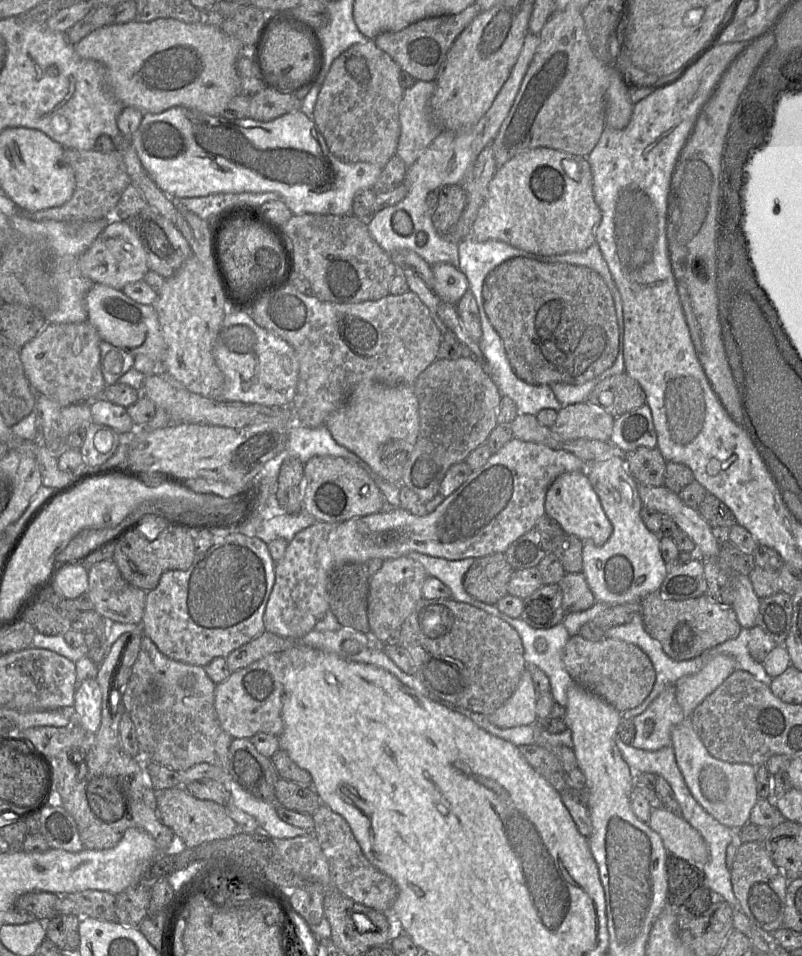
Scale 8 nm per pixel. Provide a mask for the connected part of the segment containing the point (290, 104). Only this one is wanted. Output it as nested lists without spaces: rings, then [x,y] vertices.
[[[271,89],[251,96],[249,118],[268,122],[289,112],[299,110],[301,101],[296,95],[282,94]]]

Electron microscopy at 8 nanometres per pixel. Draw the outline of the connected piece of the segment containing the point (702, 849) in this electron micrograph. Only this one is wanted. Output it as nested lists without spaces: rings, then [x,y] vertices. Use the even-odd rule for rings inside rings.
[[[654,808],[647,822],[659,834],[668,853],[682,857],[698,867],[709,860],[708,847],[700,835],[679,814],[664,808]]]

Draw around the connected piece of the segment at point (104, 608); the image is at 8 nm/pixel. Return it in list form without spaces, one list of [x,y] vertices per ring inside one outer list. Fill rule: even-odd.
[[[113,559],[99,561],[88,569],[88,593],[94,610],[104,620],[125,624],[141,624],[146,604],[147,592],[127,582]]]

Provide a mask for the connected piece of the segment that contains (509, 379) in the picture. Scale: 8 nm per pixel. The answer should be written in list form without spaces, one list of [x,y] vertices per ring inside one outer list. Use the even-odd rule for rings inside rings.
[[[484,308],[479,311],[479,319],[481,323],[482,336],[478,341],[478,346],[483,355],[482,366],[485,372],[490,376],[498,387],[502,396],[507,396],[514,401],[517,407],[518,415],[530,414],[536,416],[543,409],[552,409],[559,411],[563,408],[557,400],[550,386],[548,385],[530,385],[520,380],[513,372],[509,360],[507,358],[505,348],[500,336],[492,327],[484,312]]]

